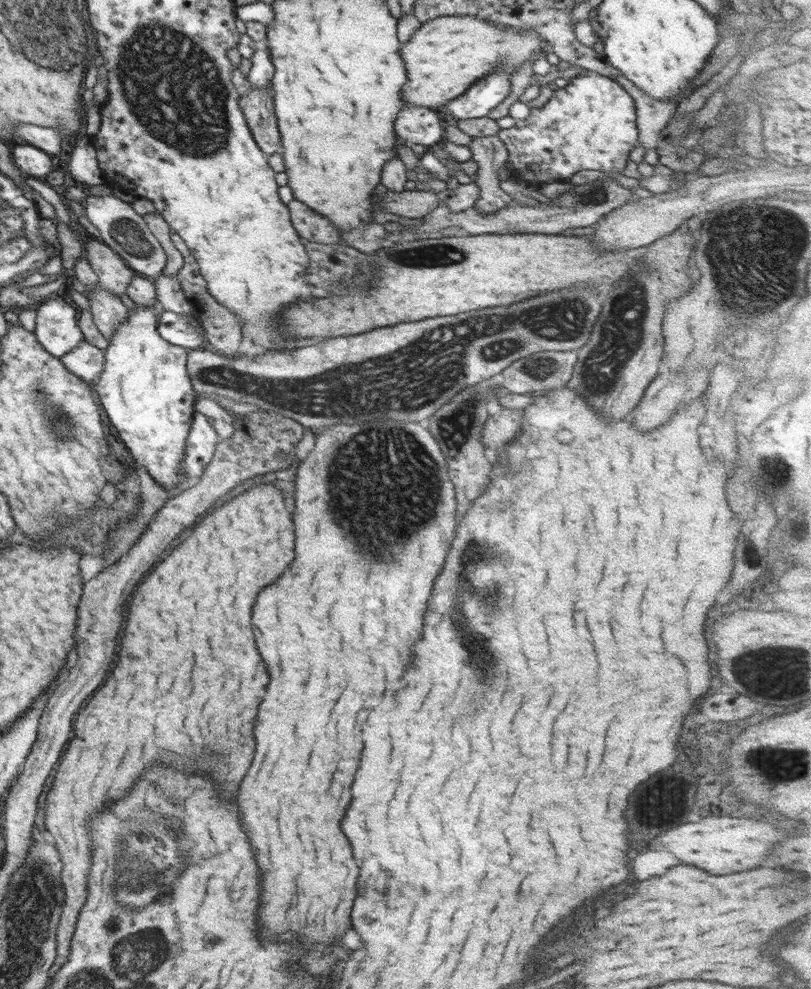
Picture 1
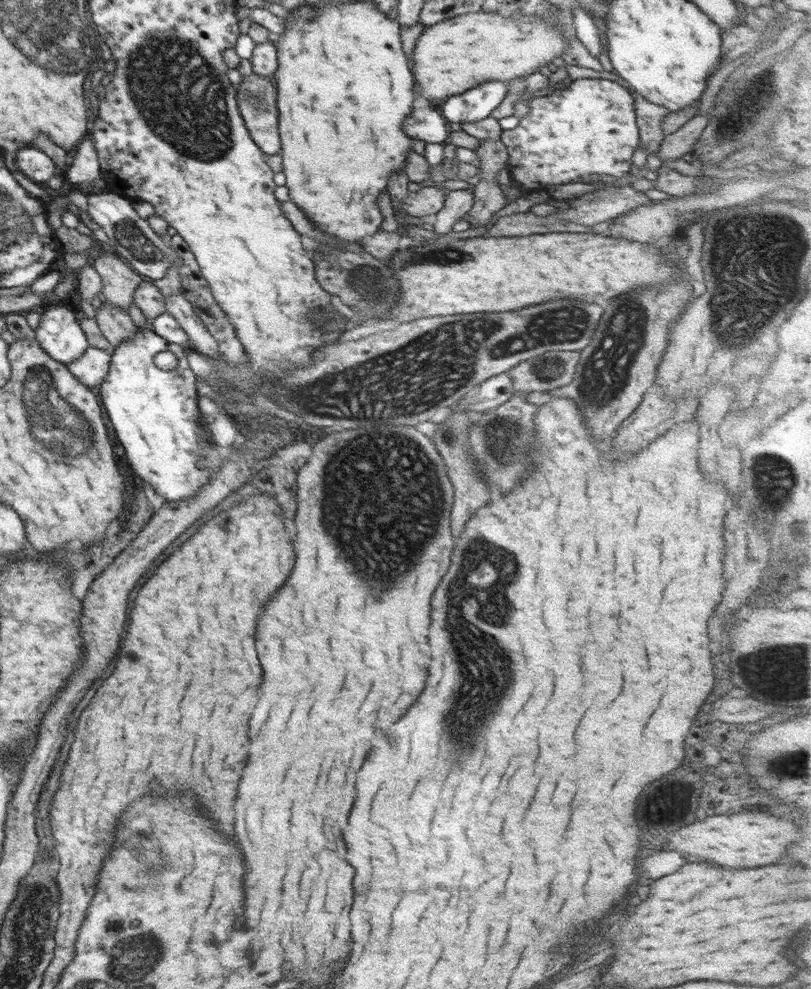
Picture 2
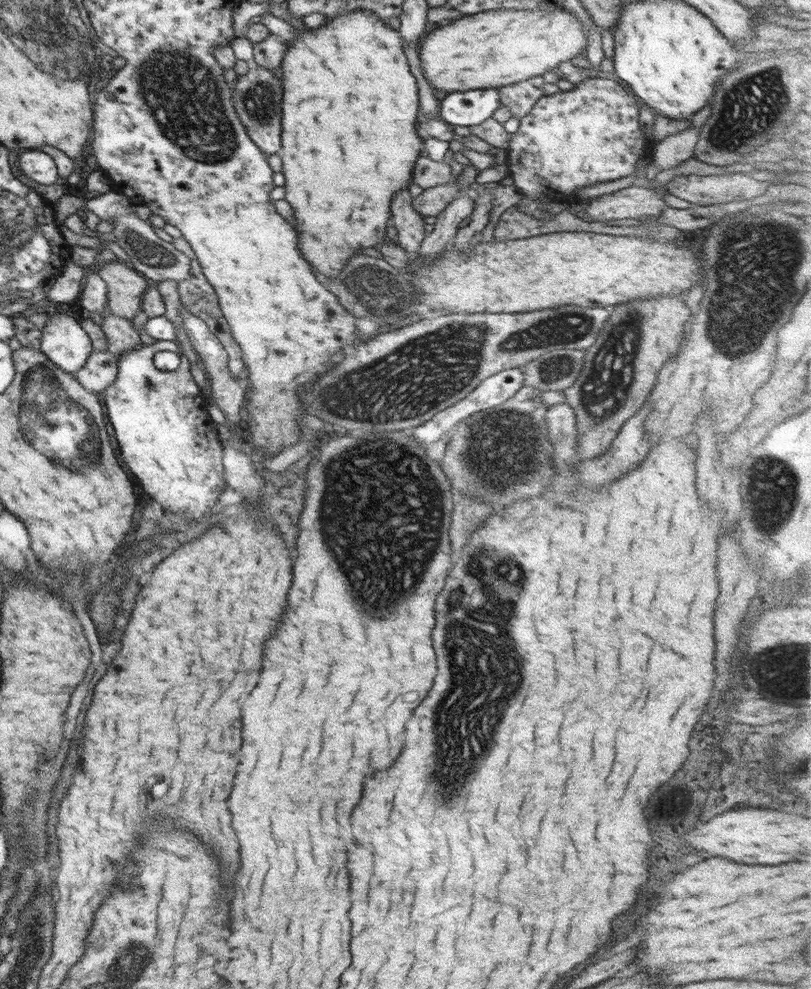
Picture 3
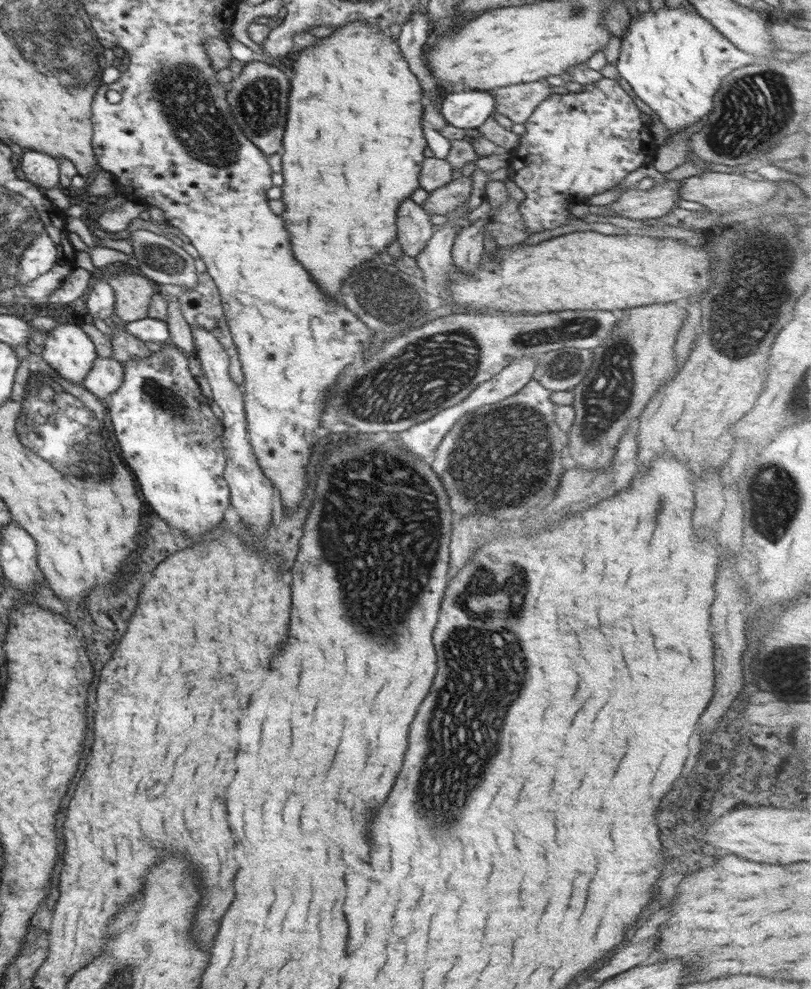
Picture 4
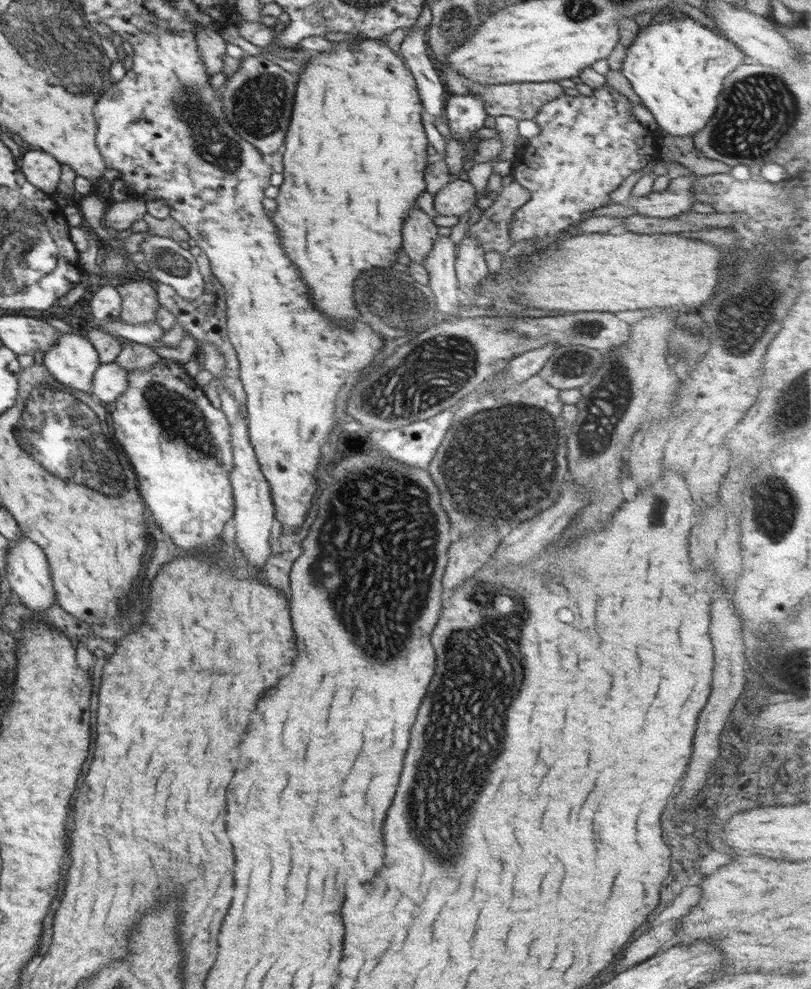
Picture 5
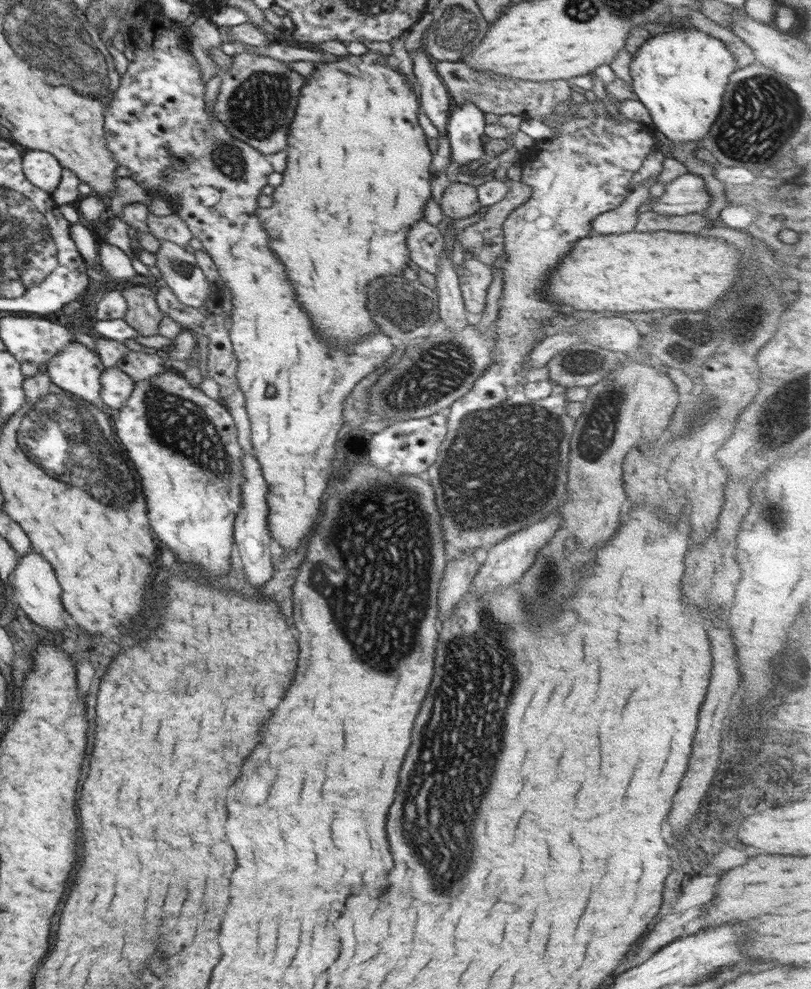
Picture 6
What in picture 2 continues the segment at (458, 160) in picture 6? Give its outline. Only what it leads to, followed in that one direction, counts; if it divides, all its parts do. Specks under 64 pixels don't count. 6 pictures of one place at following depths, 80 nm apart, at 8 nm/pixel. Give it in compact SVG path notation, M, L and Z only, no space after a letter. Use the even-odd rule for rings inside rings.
M492 81L479 84L462 95L451 96L439 104L439 112L451 122L476 122L490 117L492 110L506 98L508 83Z

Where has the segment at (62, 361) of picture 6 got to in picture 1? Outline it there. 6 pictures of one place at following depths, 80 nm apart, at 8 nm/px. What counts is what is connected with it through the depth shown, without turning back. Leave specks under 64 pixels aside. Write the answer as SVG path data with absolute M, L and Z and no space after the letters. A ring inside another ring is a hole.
M62 297L50 298L36 308L35 330L38 342L55 358L76 348L83 334L76 321L76 309Z

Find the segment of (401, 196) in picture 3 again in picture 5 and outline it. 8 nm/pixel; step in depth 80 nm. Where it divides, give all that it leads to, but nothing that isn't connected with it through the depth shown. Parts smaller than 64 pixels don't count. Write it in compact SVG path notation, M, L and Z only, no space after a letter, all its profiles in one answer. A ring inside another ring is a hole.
M420 207L408 211L402 226L402 247L412 261L422 264L438 240L438 227Z

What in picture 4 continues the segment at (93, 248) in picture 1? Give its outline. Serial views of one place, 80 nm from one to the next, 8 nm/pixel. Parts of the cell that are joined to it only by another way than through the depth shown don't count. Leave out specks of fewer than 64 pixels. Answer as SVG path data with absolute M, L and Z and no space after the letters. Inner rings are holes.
M121 271L110 274L107 284L116 297L114 319L131 323L148 317L152 296L159 292L154 281L144 275Z

